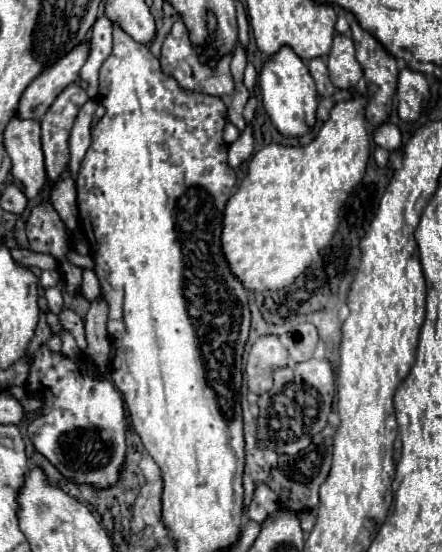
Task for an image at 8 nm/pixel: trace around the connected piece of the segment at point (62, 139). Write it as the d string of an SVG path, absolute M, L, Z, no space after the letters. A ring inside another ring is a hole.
M77 85L65 87L49 111L41 119L41 139L43 139L43 153L45 153L45 167L47 175L53 183L59 181L61 173L69 165L69 133L75 123L75 117L81 105L87 101L87 93Z

